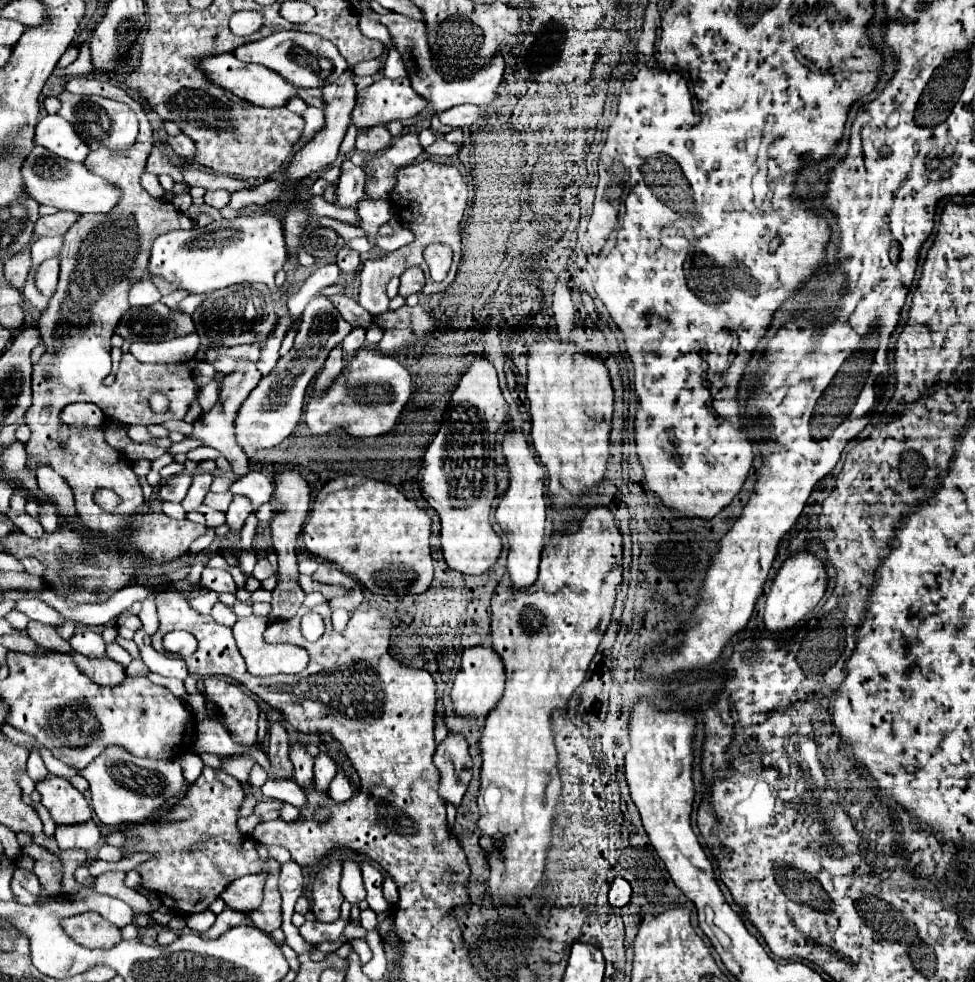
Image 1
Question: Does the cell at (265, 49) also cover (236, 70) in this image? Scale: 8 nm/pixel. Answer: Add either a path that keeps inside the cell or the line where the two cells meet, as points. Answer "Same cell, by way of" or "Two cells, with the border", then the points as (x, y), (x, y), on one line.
Two cells, with the border (234, 53), (243, 62), (262, 64), (278, 72), (283, 78), (288, 79), (289, 82), (292, 82), (298, 88)

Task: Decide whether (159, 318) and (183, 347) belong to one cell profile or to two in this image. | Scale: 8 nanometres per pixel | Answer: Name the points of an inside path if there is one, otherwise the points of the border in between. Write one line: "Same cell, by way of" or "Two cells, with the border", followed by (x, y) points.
Two cells, with the border (132, 343), (142, 341), (148, 343), (157, 343), (176, 338), (177, 336), (185, 337), (189, 334), (192, 334), (193, 332), (196, 332)

